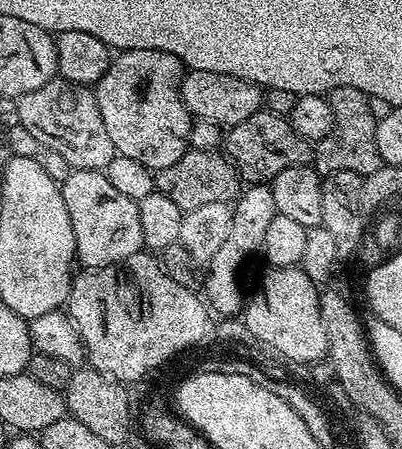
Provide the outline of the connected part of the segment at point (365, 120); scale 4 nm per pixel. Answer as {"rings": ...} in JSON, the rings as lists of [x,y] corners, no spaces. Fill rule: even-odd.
{"rings":[[[334,87],[329,93],[331,108],[333,109],[333,133],[325,137],[320,143],[313,147],[313,166],[320,175],[326,177],[333,173],[357,173],[364,176],[369,173],[377,173],[379,167],[384,166],[381,153],[377,153],[377,122],[375,121],[372,110],[369,109],[369,99],[361,89],[352,87]]]}

